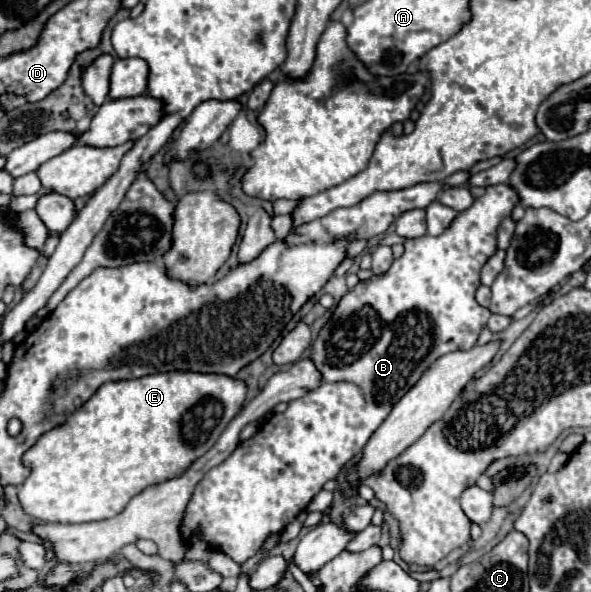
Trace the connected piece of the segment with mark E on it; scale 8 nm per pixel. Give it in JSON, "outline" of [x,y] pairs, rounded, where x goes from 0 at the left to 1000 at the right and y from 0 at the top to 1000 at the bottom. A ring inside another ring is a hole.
{"outline":[[[277,628],[277,632],[257,632],[257,635],[240,635],[240,639],[227,639],[227,642],[206,642],[206,645],[183,645],[179,652],[169,652],[162,659],[162,666],[129,696],[122,696],[108,716],[88,723],[85,730],[71,733],[64,740],[64,747],[37,770],[41,787],[51,791],[51,804],[41,811],[41,818],[30,828],[30,845],[34,855],[41,858],[41,865],[54,875],[74,878],[74,882],[102,882],[102,885],[139,885],[139,882],[162,882],[162,878],[179,878],[179,875],[193,875],[196,868],[203,868],[213,855],[213,848],[220,848],[220,841],[227,841],[227,834],[237,834],[247,821],[264,821],[267,814],[281,814],[288,807],[301,807],[301,801],[311,801],[342,767],[349,767],[349,760],[355,760],[355,753],[362,753],[362,747],[369,743],[369,736],[376,733],[376,726],[389,716],[389,709],[406,696],[409,682],[416,672],[416,649],[389,639],[389,635],[372,635],[372,632],[328,632],[328,628]]]}

